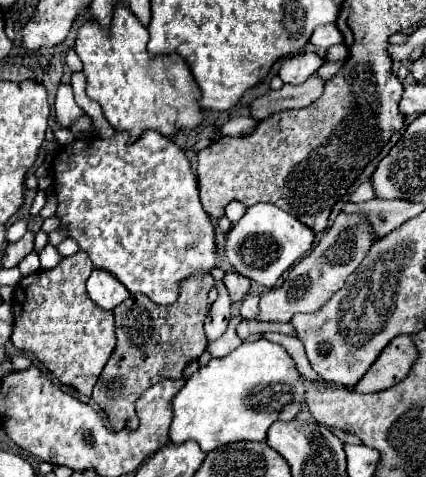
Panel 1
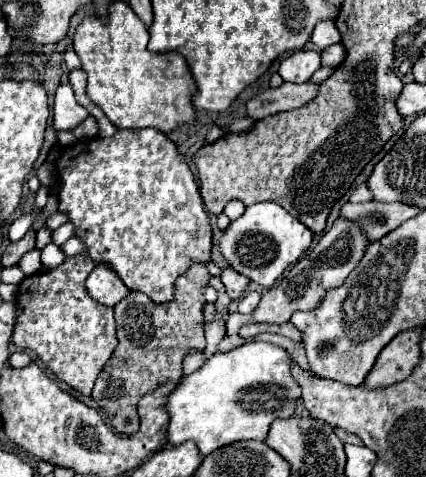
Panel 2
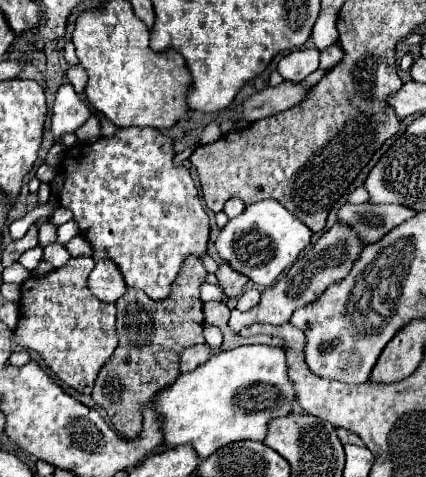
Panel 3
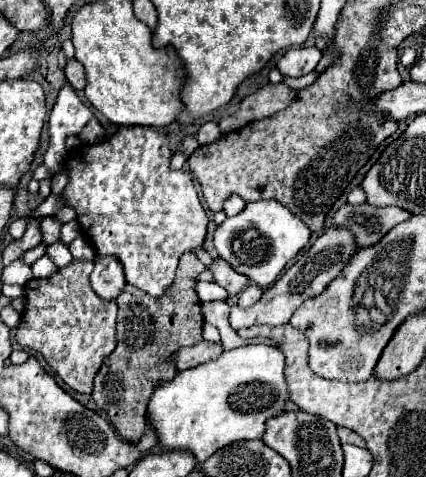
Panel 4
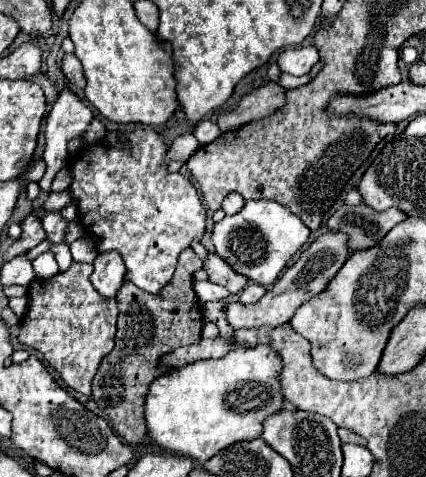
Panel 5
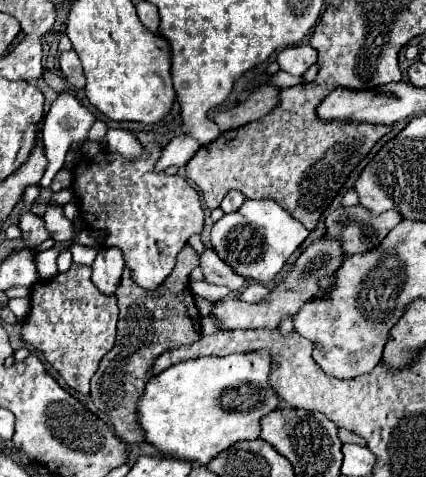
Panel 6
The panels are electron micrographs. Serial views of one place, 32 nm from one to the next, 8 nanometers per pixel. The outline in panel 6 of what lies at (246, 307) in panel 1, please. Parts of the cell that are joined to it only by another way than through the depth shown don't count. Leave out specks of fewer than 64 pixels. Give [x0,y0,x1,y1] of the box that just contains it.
[240,282,270,304]

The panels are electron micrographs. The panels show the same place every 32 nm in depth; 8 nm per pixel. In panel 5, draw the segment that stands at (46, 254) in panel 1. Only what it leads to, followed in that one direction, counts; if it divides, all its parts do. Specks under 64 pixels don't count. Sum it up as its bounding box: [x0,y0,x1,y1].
[50,242,72,270]

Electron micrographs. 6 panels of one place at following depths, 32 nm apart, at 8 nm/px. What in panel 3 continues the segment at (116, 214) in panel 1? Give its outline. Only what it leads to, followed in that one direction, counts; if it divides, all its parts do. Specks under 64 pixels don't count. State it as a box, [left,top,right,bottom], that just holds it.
[60,128,208,300]

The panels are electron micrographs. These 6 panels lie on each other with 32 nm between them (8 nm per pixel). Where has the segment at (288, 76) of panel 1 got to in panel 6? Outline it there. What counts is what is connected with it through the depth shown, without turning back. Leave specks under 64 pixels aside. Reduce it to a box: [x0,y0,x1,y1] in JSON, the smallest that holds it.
[276,44,318,76]

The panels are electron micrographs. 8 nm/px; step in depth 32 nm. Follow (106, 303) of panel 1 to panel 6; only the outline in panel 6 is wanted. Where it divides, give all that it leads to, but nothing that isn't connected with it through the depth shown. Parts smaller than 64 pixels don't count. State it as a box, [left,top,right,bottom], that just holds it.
[92,248,124,294]

